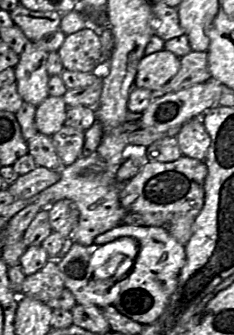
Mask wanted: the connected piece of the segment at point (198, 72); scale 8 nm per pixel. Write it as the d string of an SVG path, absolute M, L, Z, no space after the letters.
M191 51L180 58L180 69L155 95L164 95L187 89L209 81L211 73L208 66L207 51Z

